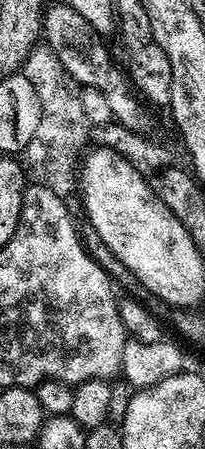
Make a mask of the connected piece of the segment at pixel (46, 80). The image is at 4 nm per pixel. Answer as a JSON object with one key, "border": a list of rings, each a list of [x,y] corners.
{"border":[[[45,45],[32,48],[20,71],[28,77],[28,81],[32,81],[32,89],[36,89],[36,97],[40,97],[40,125],[36,125],[34,138],[37,146],[46,150],[46,167],[50,170],[51,177],[58,179],[62,175],[66,159],[77,160],[90,138],[92,125],[84,114],[84,105],[80,101],[82,87],[72,77],[72,73],[68,73],[68,69],[60,65],[60,57],[56,57],[56,53],[52,53],[52,49]]]}

